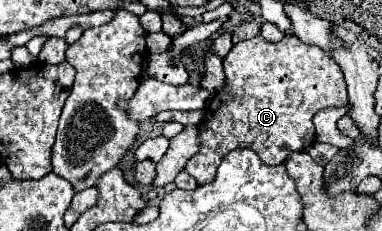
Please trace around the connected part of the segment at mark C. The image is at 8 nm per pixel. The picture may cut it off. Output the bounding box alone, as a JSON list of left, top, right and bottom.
[185,35,347,185]

